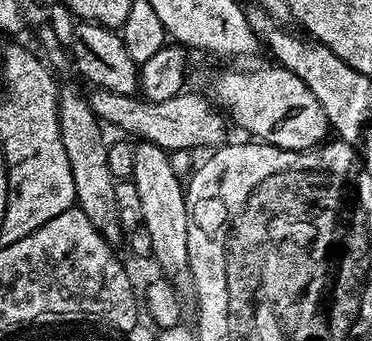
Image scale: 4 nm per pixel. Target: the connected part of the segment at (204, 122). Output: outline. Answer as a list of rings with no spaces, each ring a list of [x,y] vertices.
[[[105,88],[93,91],[93,93],[93,96],[90,96],[93,114],[101,122],[108,126],[113,124],[114,127],[124,131],[121,133],[156,144],[165,150],[197,150],[196,148],[204,148],[207,144],[223,145],[226,140],[224,131],[230,128],[225,113],[207,95],[199,96],[191,90],[179,92],[174,98],[166,98],[166,102],[157,104],[149,104],[136,96],[114,94]]]

